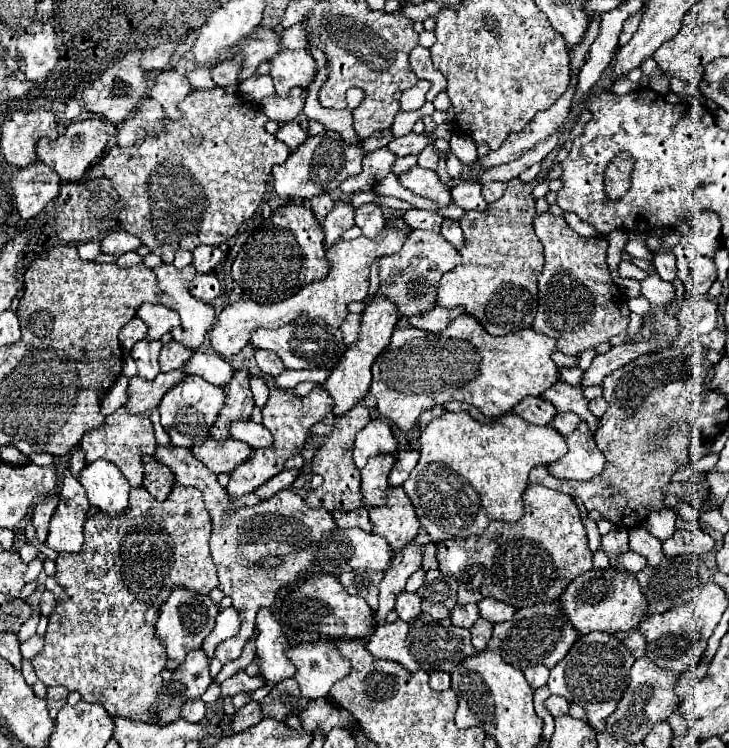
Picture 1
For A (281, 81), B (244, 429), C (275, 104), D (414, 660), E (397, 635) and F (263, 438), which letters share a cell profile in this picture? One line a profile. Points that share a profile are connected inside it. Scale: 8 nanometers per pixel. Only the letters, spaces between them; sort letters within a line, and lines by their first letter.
A
B F
C
D E

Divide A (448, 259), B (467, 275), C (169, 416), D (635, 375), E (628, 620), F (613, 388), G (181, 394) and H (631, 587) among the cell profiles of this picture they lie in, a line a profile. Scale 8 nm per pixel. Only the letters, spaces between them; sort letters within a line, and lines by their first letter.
A
B
C G
D F
E H

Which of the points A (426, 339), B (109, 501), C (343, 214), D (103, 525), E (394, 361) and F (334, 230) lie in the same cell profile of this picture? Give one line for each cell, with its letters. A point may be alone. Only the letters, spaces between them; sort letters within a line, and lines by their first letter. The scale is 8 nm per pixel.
A E
B
C F
D

